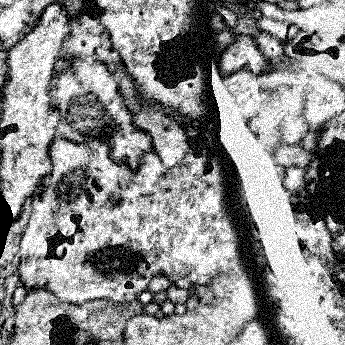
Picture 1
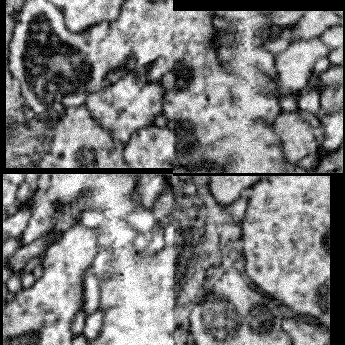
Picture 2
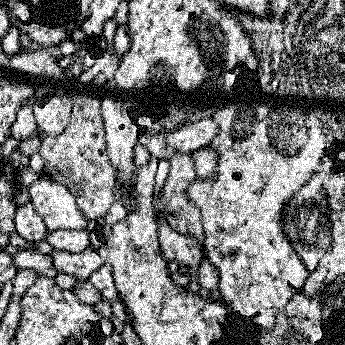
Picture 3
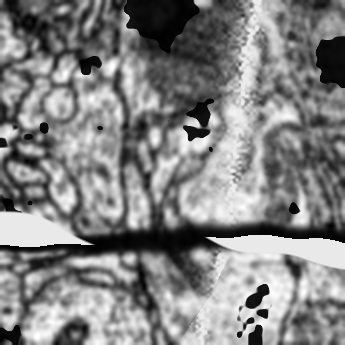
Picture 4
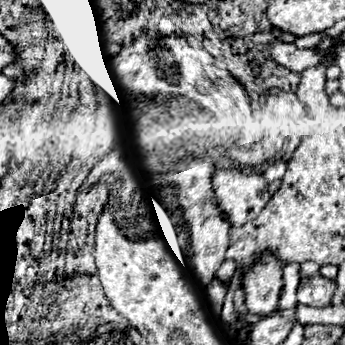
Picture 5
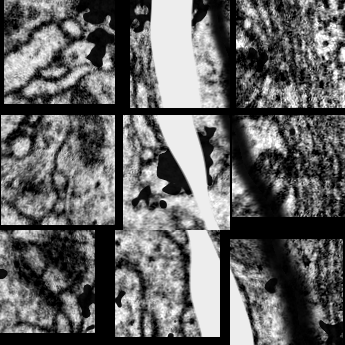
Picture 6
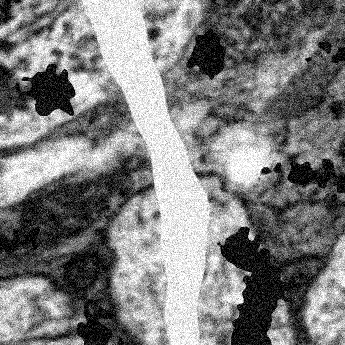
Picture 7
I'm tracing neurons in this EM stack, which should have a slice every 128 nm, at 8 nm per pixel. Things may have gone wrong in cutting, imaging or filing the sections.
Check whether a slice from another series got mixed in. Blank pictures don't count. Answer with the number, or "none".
7

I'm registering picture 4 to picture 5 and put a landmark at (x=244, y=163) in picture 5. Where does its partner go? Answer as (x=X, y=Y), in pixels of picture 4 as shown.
(x=179, y=110)

